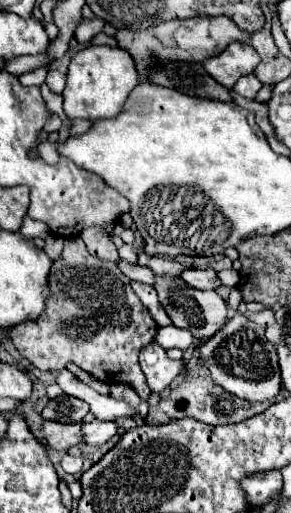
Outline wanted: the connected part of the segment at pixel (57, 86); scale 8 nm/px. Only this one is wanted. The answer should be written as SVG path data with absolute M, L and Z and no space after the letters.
M49 70L47 72L47 86L51 92L61 94L65 88L65 74L61 74L59 70Z

